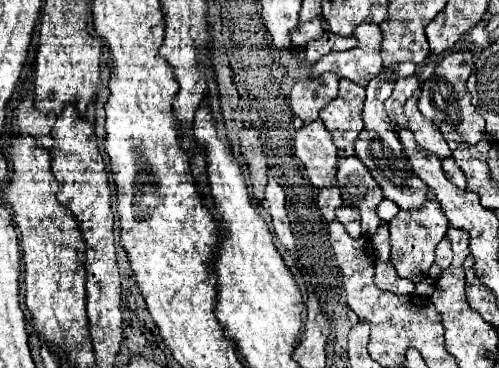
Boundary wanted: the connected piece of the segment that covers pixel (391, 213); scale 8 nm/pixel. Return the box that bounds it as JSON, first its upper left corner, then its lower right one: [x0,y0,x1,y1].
[376,200,400,222]

